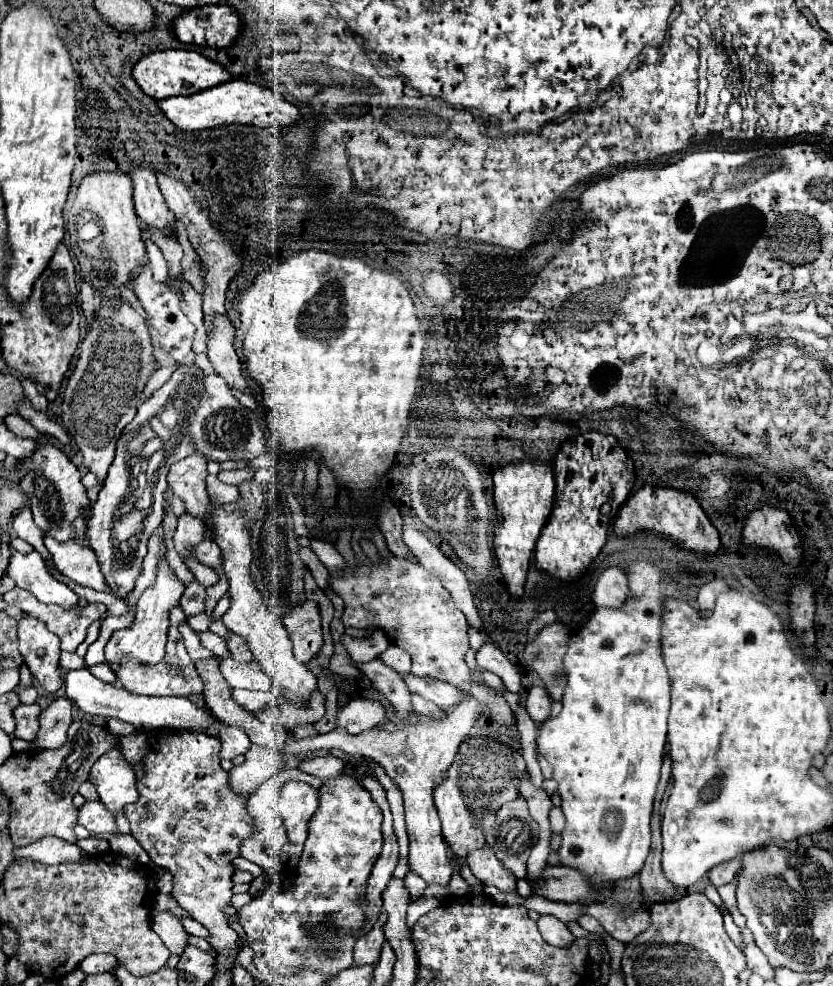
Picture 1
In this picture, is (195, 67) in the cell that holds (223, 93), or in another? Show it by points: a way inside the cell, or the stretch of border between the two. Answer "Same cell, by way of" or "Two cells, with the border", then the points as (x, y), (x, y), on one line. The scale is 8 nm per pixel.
Two cells, with the border (157, 101), (198, 94), (202, 90), (208, 90), (208, 88), (213, 88), (218, 86), (218, 84), (224, 84), (224, 82), (229, 82), (233, 79)

